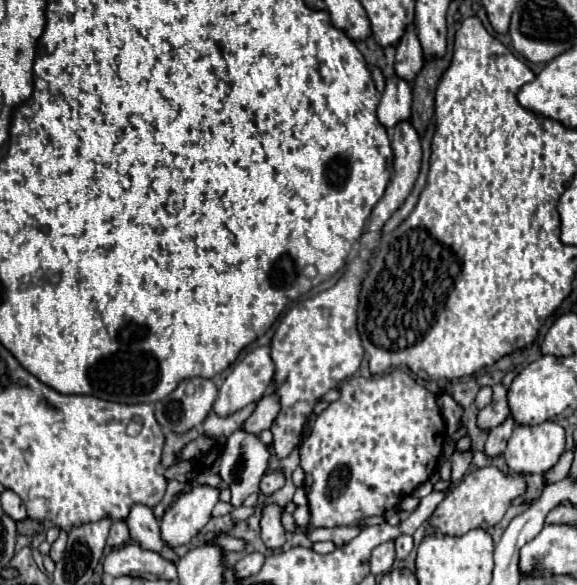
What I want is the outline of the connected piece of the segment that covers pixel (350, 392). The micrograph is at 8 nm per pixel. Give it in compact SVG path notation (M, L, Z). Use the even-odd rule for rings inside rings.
M396 368L388 374L382 374L382 376L372 376L372 378L362 378L362 376L352 376L348 378L346 382L340 384L340 398L336 402L330 402L328 408L324 412L320 412L312 422L310 422L310 434L306 436L306 440L300 444L300 466L306 474L306 480L304 480L304 490L306 490L306 496L308 496L308 502L310 502L310 528L332 528L332 526L356 526L362 518L368 518L368 516L382 516L386 510L398 506L406 496L412 494L412 490L426 482L434 470L436 470L436 464L438 464L438 456L440 456L440 450L442 450L442 442L444 442L444 436L446 436L446 424L444 424L444 418L442 418L442 410L436 402L436 394L426 390L424 386L420 386L410 374L406 374L404 370Z

